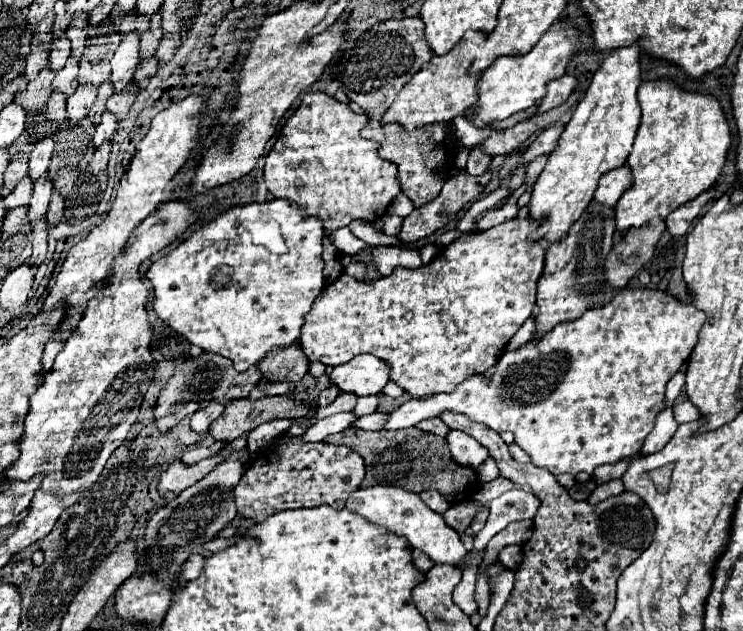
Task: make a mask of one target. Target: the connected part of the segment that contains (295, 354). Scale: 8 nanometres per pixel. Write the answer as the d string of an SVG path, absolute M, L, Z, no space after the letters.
M295 343L287 349L275 349L275 353L267 353L267 357L259 361L257 369L269 381L301 381L309 369L309 361L301 351L301 345Z

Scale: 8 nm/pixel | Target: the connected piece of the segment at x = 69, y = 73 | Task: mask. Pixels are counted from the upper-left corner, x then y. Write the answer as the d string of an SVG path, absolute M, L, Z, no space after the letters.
M69 59L67 63L65 63L65 67L55 75L55 81L53 81L53 91L59 91L59 93L63 93L63 95L71 95L71 93L75 93L75 89L77 89L77 61L73 61L73 59Z

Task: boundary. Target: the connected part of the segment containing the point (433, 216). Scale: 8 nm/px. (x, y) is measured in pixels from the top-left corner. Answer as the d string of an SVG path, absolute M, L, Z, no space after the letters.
M463 171L463 173L455 173L453 177L449 177L449 179L445 181L445 185L443 185L439 197L435 197L433 201L425 203L425 205L421 205L421 207L415 207L413 213L403 219L403 227L401 227L401 231L399 231L401 243L411 245L411 243L415 243L415 241L419 241L419 239L423 239L423 237L429 237L429 235L435 233L437 229L445 227L449 221L453 221L453 219L457 217L457 213L463 209L465 203L471 203L473 199L477 199L477 197L483 193L483 189L485 189L485 185L489 183L489 179L491 179L491 171L487 171L487 173L479 175L479 177L473 177L473 175L465 173L465 171Z

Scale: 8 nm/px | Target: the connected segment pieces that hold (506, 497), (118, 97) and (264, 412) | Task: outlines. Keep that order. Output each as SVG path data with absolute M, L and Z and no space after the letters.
M517 487L503 493L499 499L493 499L489 505L489 519L485 527L477 533L471 553L481 553L489 543L489 539L501 529L505 529L511 521L533 519L537 509L539 509L539 499L533 497L533 493Z
M129 83L121 93L113 93L113 95L109 97L109 101L107 101L107 111L111 111L111 113L117 117L117 121L121 121L121 119L127 115L129 107L133 105L137 93L139 93L137 85L135 85L135 83Z
M275 395L275 397L265 397L261 401L231 401L223 415L217 417L211 427L209 433L217 439L217 441L233 441L243 433L249 433L251 429L255 429L257 425L277 419L277 417L289 417L289 419L297 419L297 417L305 417L309 413L309 405L301 403L301 405L293 405L289 407L289 397L283 395Z

